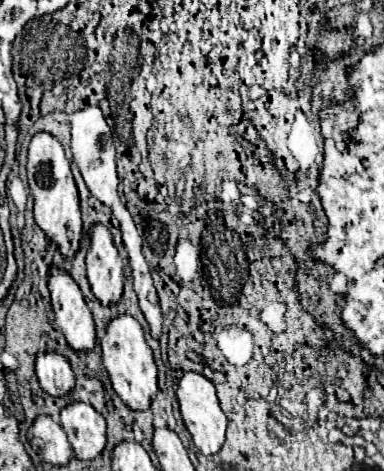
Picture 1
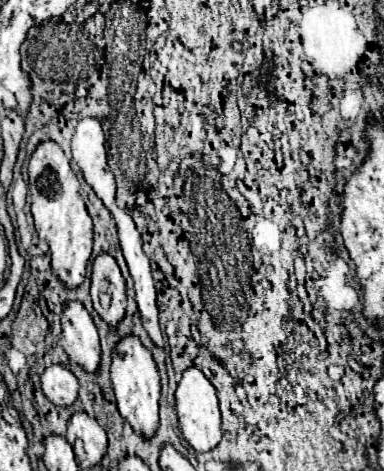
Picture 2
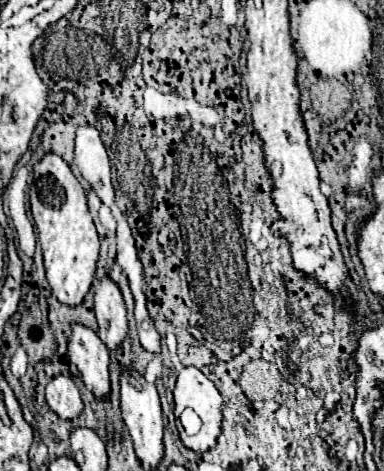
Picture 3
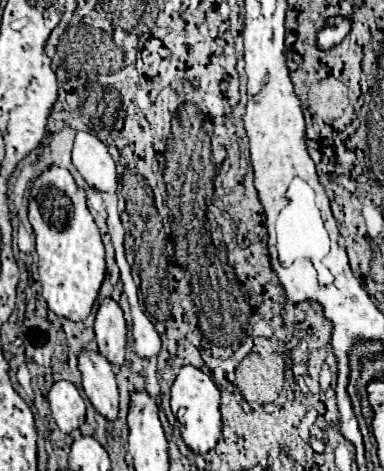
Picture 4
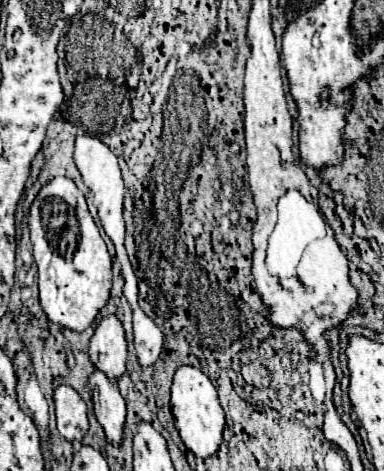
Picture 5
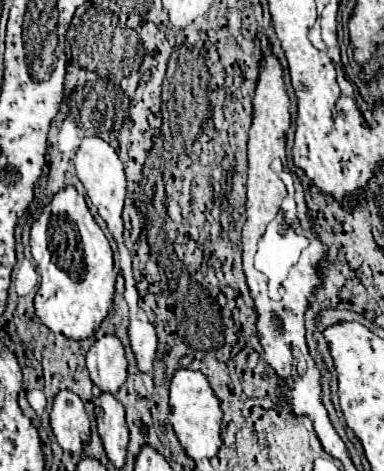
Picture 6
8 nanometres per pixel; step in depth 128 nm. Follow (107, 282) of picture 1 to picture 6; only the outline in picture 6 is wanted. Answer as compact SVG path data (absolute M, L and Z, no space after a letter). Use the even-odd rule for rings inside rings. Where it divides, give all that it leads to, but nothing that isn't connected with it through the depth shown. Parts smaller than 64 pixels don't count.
M104 334L90 346L86 354L86 368L92 382L102 392L116 394L120 390L126 382L126 354L116 334Z

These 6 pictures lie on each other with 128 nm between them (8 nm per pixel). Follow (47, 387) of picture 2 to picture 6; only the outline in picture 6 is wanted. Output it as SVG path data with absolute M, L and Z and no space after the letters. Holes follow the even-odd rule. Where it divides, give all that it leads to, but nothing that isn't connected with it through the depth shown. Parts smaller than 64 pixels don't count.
M60 390L56 394L50 412L50 424L58 444L72 454L80 454L84 444L90 440L88 414L80 396L70 390Z

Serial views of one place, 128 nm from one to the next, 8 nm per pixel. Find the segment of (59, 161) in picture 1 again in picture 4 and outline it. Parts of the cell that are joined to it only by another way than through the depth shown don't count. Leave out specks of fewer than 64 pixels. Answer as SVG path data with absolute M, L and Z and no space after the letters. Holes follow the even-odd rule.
M50 166L32 184L28 220L36 234L36 252L40 258L38 272L48 308L70 320L84 320L100 290L106 262L100 230L86 208L84 192L76 186L66 168Z

